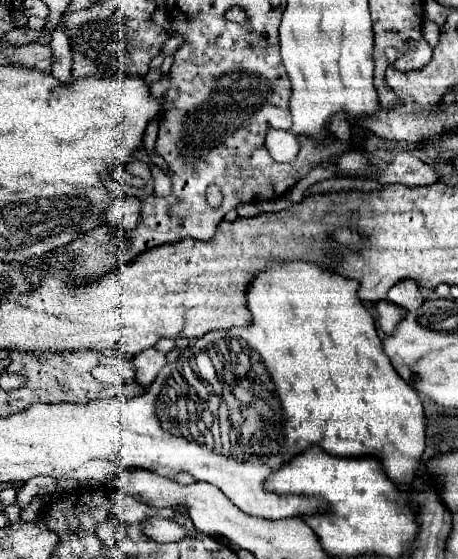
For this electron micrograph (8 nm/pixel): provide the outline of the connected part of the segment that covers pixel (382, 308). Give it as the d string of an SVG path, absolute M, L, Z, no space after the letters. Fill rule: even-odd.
M382 300L382 302L376 302L376 314L378 314L378 326L380 326L386 334L390 334L390 332L394 330L396 322L400 322L400 318L404 318L406 312L400 310L398 306L394 306L392 302Z

